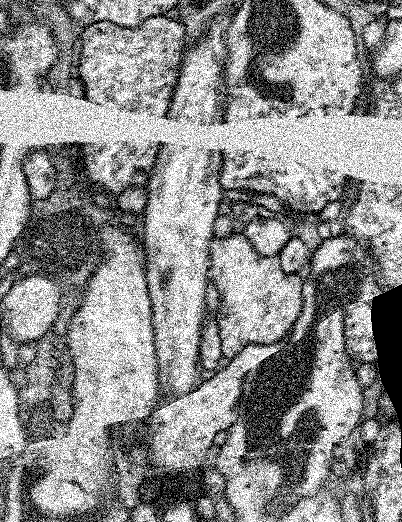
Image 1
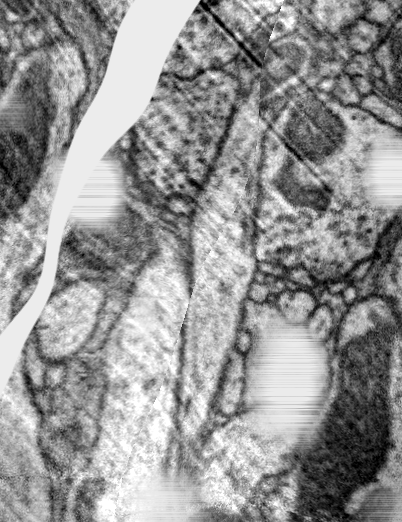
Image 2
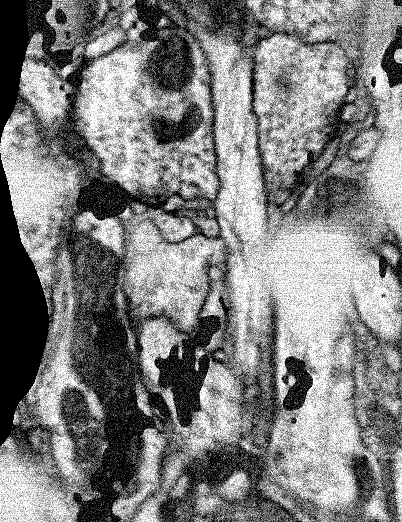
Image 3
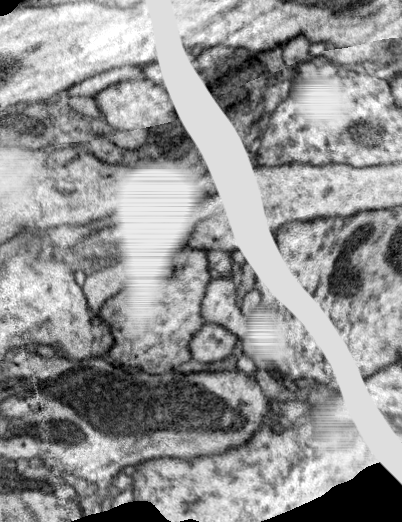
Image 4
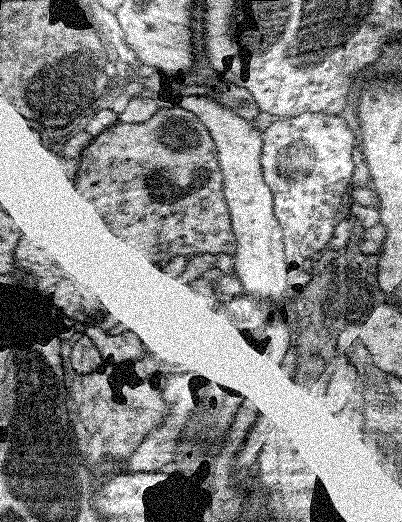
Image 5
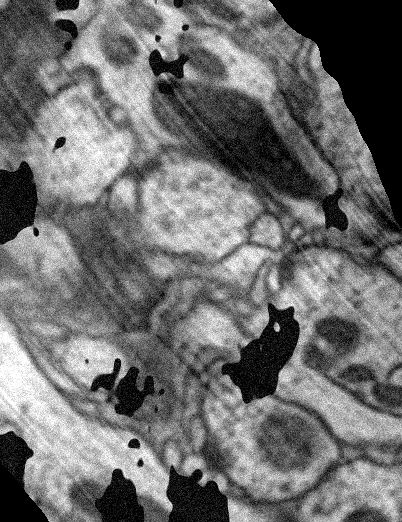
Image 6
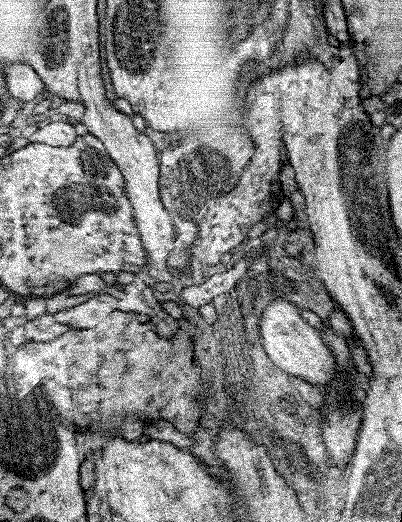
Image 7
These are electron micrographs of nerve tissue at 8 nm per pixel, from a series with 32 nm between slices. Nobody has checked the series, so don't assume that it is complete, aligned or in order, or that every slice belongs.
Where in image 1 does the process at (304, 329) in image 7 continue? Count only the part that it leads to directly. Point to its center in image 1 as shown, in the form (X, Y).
(28, 308)

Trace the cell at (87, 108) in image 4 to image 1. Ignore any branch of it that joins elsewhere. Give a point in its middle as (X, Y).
(26, 352)

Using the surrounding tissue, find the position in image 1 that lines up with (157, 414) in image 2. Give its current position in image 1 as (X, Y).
(140, 368)

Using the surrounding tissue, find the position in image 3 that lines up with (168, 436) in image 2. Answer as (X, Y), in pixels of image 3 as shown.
(277, 379)

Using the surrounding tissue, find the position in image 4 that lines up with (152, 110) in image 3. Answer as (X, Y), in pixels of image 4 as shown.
(360, 285)

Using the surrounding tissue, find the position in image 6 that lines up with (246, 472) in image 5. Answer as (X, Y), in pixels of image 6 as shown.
(62, 210)

